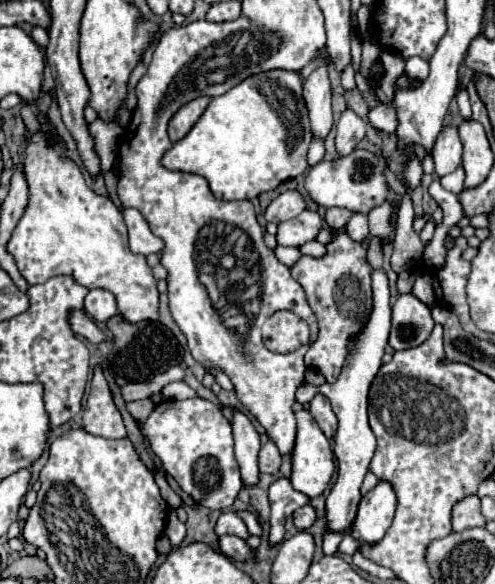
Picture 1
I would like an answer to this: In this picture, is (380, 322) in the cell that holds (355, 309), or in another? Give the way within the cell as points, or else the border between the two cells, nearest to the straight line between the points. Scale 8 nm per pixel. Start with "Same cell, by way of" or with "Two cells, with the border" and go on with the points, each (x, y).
Two cells, with the border (327, 382), (335, 382), (339, 378), (344, 362), (346, 362), (349, 356), (350, 340), (356, 339), (362, 334), (373, 312), (372, 271)

